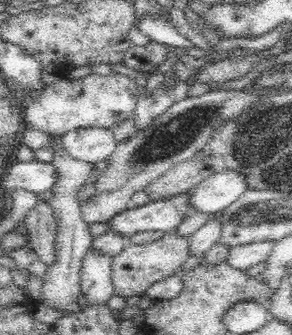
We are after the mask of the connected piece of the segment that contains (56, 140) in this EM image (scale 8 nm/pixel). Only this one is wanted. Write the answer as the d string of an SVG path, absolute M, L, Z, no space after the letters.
M46 133L49 144L45 146L46 159L55 169L56 179L50 188L53 192L52 197L48 201L50 207L54 210L57 219L57 240L55 242L55 264L49 266L44 276L42 288L42 302L52 308L62 311L78 312L77 299L81 293L80 288L80 268L82 258L85 256L86 250L91 247L93 235L89 232L89 223L83 219L81 215L81 201L77 196L81 192L81 188L86 185L87 180L94 170L93 163L83 162L75 159L71 153L65 149L61 135Z

